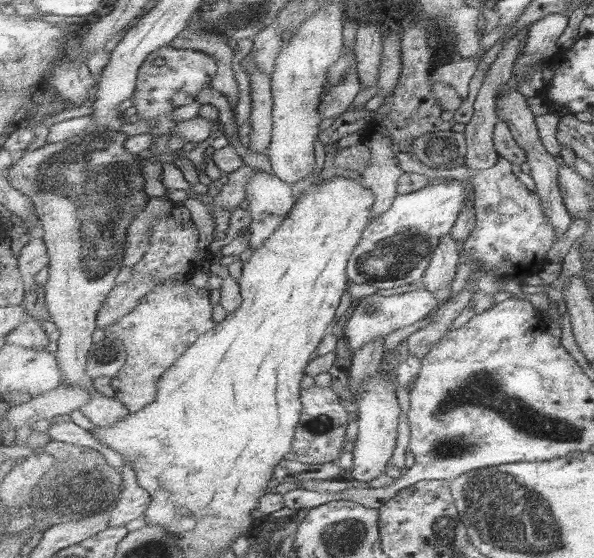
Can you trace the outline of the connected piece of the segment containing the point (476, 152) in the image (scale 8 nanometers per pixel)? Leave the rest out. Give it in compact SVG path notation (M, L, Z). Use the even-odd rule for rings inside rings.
M529 27L523 28L520 32L516 33L513 38L506 41L501 51L497 54L497 58L490 64L490 68L486 72L484 81L476 96L474 114L471 120L466 124L465 131L463 132L467 139L467 154L465 163L468 167L470 167L470 169L474 169L474 171L482 171L482 169L494 167L494 165L496 165L498 160L501 158L496 152L494 139L492 139L492 135L494 135L494 125L501 120L498 117L499 96L503 91L503 86L506 85L510 79L512 79L512 71L518 59L518 52L520 54L518 46L521 41L527 40L527 35L529 35Z

